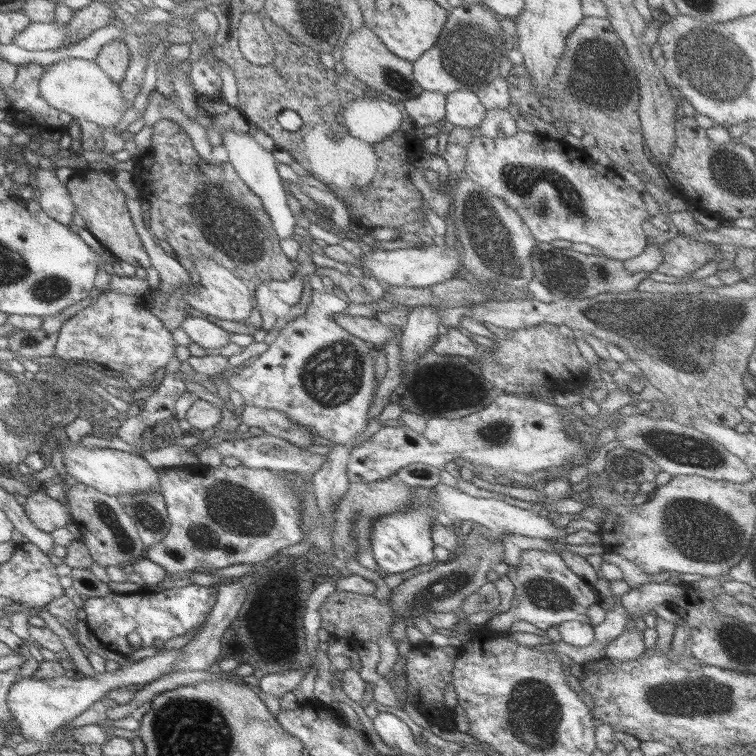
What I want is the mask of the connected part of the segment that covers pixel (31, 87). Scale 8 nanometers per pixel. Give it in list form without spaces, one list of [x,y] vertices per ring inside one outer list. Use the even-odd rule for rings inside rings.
[[[27,64],[17,67],[12,87],[2,89],[7,96],[8,119],[19,126],[32,126],[41,132],[66,131],[72,117],[52,108],[40,97],[39,82],[46,67]]]

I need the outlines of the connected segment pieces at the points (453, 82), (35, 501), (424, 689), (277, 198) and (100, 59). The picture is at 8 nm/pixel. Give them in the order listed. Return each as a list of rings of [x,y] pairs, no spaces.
[[[464,2],[447,13],[436,44],[413,62],[414,81],[422,91],[448,95],[455,91],[470,90],[477,94],[500,75],[500,58],[513,48],[512,43],[509,40],[502,43],[502,38],[508,36],[499,26],[500,18],[482,4]]]
[[[44,490],[31,492],[23,507],[30,522],[42,532],[52,532],[57,528],[64,528],[72,519],[68,512],[68,504],[66,507],[47,495]]]
[[[425,643],[421,646],[412,647],[406,657],[406,702],[428,718],[429,724],[436,724],[446,730],[455,730],[455,722],[449,709],[444,704],[444,692],[448,684],[453,680],[452,671],[455,665],[457,648],[446,646],[436,648]]]
[[[232,130],[224,131],[221,134],[222,145],[226,147],[228,153],[228,163],[234,168],[234,172],[260,197],[262,204],[265,206],[266,214],[272,220],[274,232],[278,239],[286,240],[294,235],[294,227],[297,225],[297,219],[294,218],[288,198],[286,198],[286,190],[283,185],[283,178],[278,175],[276,170],[277,161],[274,159],[270,150],[265,150],[253,138],[252,132],[246,134],[238,134]]]
[[[118,39],[107,42],[93,60],[111,80],[120,85],[130,62],[127,46]]]

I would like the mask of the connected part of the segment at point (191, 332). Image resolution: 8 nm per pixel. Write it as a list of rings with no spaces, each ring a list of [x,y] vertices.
[[[205,316],[188,317],[181,322],[182,330],[190,337],[192,342],[206,348],[209,354],[215,354],[227,343],[229,344],[228,334],[223,328],[210,322]]]

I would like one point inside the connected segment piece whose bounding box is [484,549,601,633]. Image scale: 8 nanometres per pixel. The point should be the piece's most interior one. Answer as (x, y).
(546, 592)

